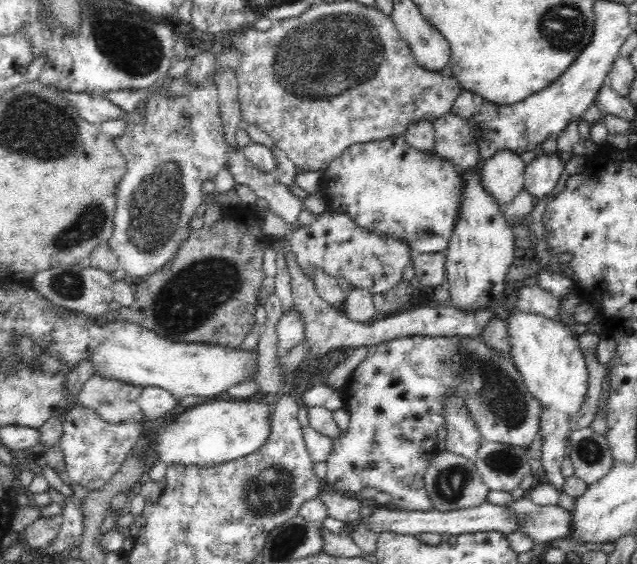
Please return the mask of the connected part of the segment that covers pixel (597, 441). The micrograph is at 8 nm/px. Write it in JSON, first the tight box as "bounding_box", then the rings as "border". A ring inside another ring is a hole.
{"bounding_box":[567,426,612,486],"border":[[[590,426],[571,431],[567,455],[574,468],[573,475],[588,486],[602,479],[612,467],[607,438],[594,432]]]}

